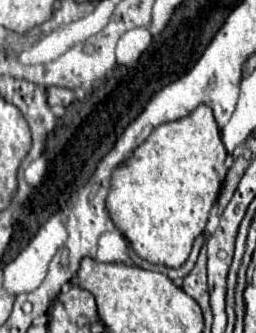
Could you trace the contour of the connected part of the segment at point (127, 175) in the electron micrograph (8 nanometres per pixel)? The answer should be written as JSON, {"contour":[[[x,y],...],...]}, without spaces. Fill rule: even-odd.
{"contour":[[[206,105],[196,107],[190,115],[158,125],[148,139],[138,145],[126,161],[122,161],[110,181],[110,191],[106,197],[106,209],[114,225],[122,231],[130,247],[142,259],[150,263],[160,263],[166,267],[178,267],[190,255],[194,239],[204,231],[208,213],[218,197],[222,181],[226,177],[226,149],[220,139],[220,129],[214,121],[212,109]]]}

